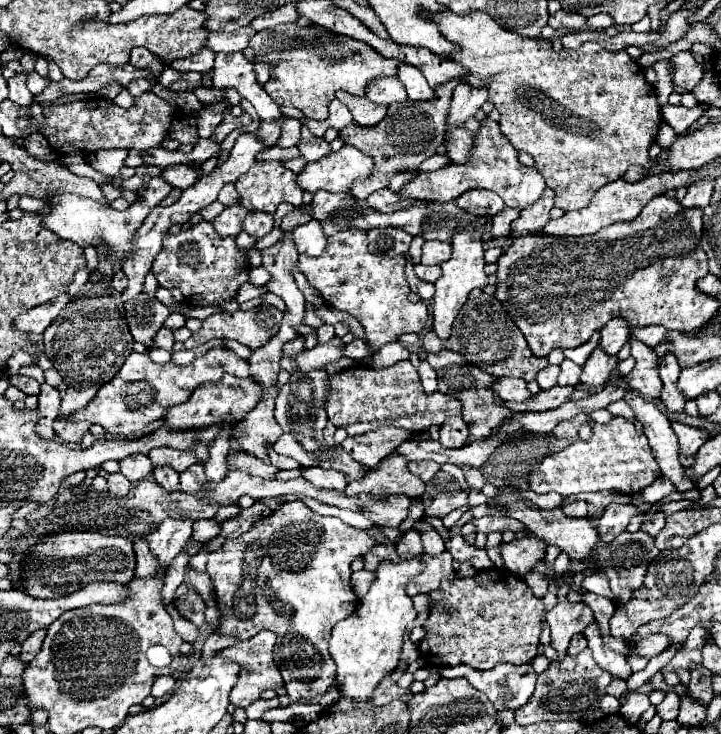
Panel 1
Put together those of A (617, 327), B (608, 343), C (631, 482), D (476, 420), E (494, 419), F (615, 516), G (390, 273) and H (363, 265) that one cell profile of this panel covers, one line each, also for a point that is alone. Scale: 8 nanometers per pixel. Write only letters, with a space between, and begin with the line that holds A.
A B
C
D E
F
G H

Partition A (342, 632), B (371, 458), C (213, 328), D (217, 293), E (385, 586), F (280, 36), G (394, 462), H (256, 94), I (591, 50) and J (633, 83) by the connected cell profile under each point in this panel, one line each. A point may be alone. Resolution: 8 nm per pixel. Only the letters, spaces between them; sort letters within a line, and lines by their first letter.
A E
B
C
D
F
G
H
I J

